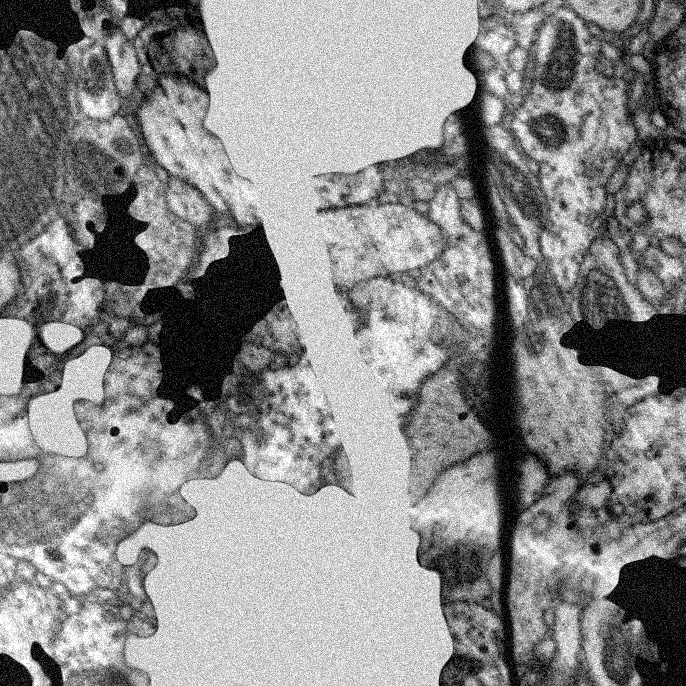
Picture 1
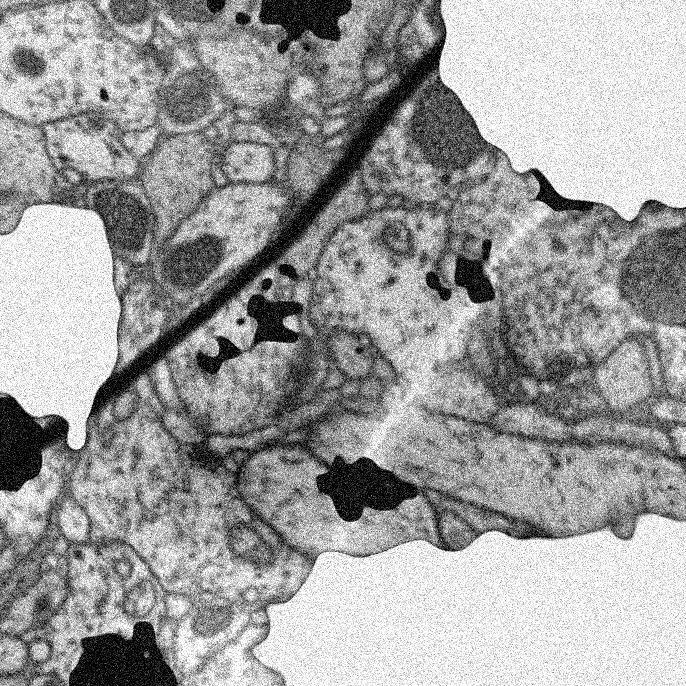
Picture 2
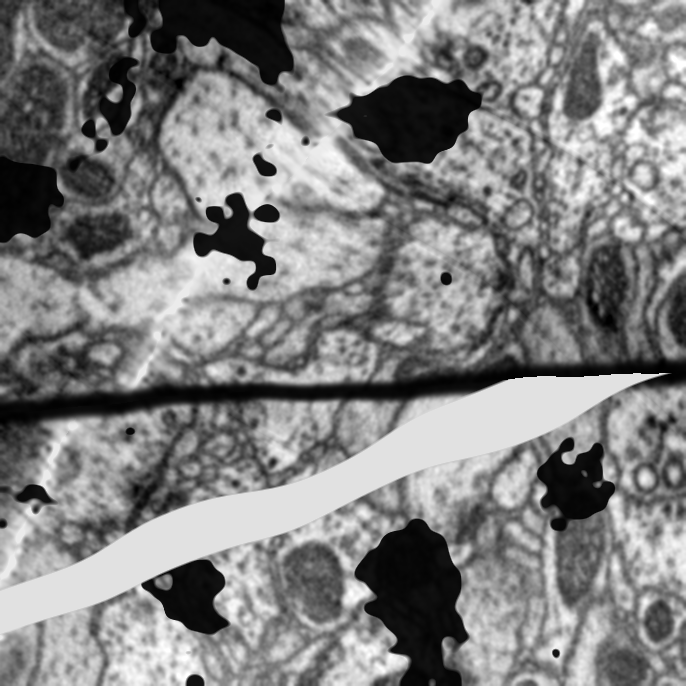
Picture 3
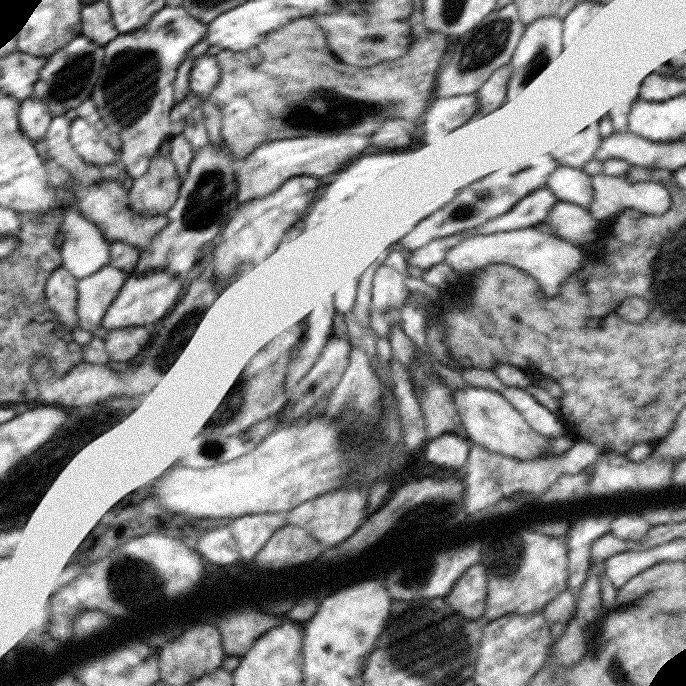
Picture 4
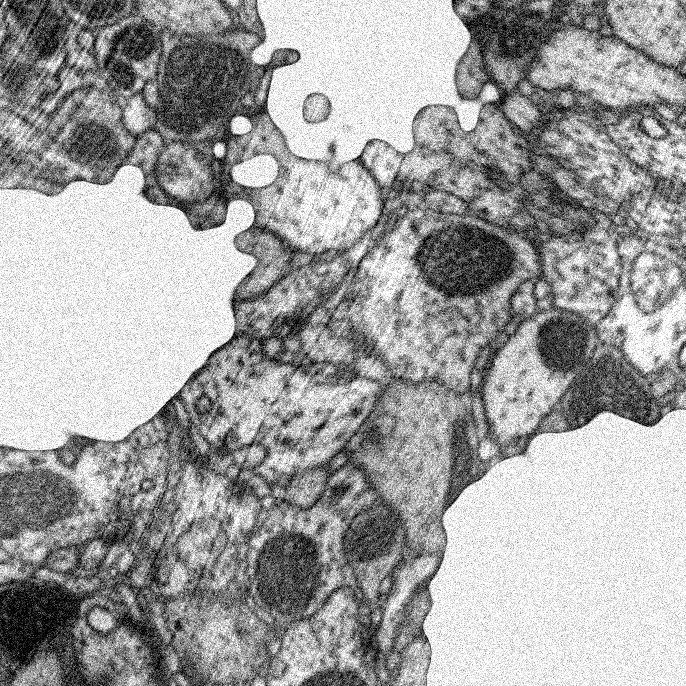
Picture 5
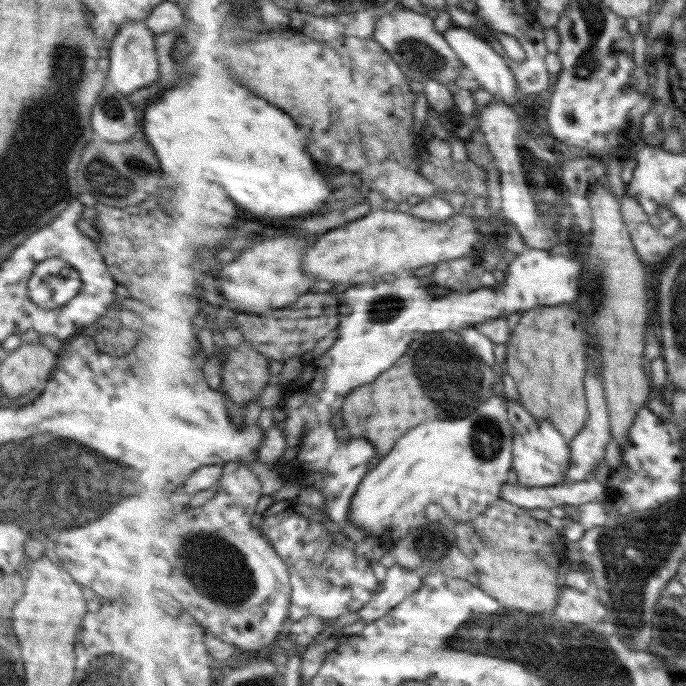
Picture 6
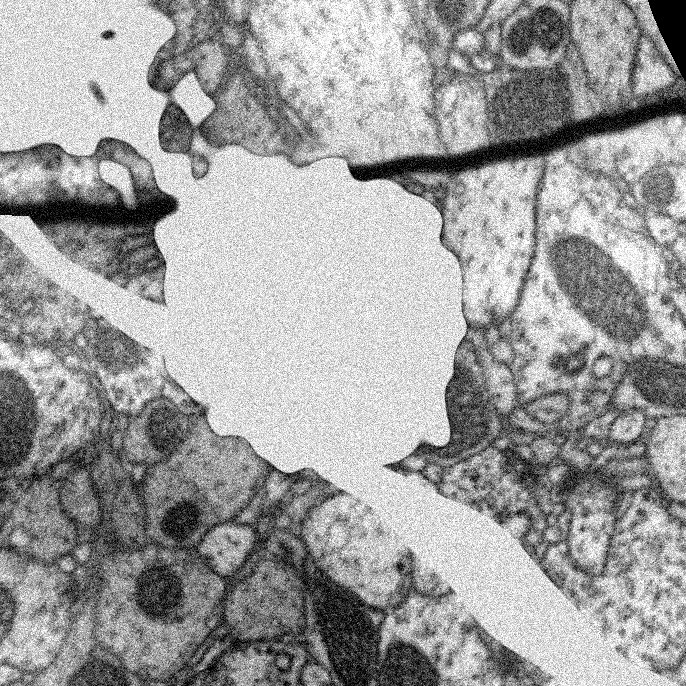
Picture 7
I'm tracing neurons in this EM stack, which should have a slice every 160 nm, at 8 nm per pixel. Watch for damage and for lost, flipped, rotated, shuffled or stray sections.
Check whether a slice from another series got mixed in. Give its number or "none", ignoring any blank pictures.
4

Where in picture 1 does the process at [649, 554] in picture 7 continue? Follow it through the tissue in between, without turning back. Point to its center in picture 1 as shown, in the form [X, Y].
[667, 178]

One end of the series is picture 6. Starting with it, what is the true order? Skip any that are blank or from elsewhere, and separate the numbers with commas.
6, 1, 3, 2, 5, 7

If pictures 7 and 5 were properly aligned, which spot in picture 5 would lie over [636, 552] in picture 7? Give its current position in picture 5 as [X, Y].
[666, 148]

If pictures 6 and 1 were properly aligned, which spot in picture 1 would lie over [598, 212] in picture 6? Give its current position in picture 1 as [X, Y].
[587, 228]

